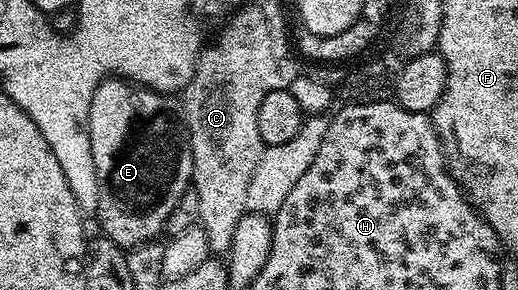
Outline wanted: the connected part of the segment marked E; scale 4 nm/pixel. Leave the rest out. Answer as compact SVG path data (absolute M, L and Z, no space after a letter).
M106 78L94 90L94 98L90 102L90 114L88 115L88 137L90 138L90 150L94 154L94 170L100 183L98 190L98 210L95 215L100 219L99 231L109 240L116 243L119 248L125 250L134 248L138 244L146 244L157 239L166 226L166 218L170 218L170 210L178 206L182 194L189 191L192 182L192 151L188 141L188 128L184 125L182 104L175 95L163 92L154 92L151 88L141 88L123 78Z

